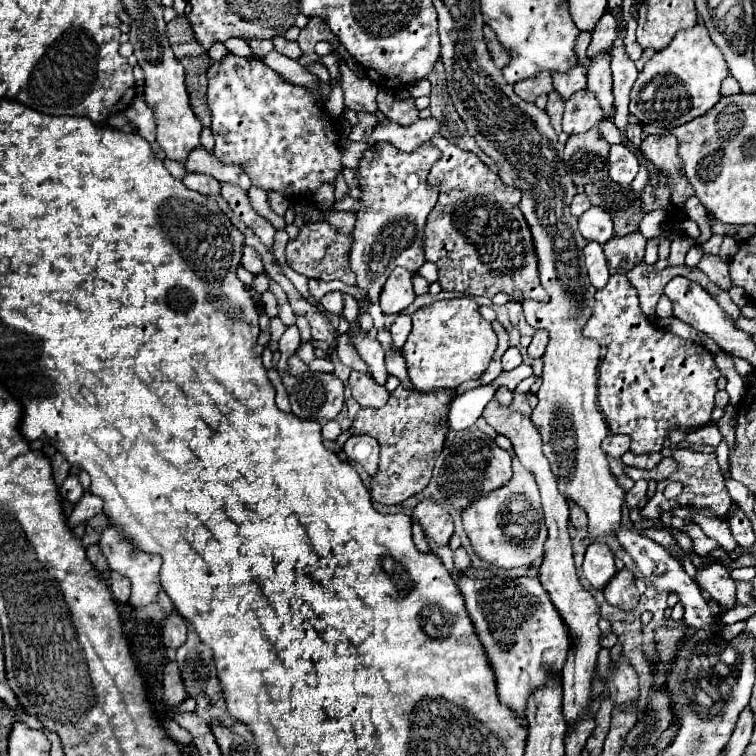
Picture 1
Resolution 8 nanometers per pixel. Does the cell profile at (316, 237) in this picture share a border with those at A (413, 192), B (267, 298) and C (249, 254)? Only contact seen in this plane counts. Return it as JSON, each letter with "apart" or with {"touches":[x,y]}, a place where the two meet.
{"A":{"touches":[349,259]},"B":"apart","C":"apart"}

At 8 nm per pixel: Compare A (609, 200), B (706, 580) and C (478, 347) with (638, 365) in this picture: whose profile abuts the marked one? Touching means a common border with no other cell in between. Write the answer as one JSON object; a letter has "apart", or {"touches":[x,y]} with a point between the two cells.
{"A":"apart","B":"apart","C":"apart"}

